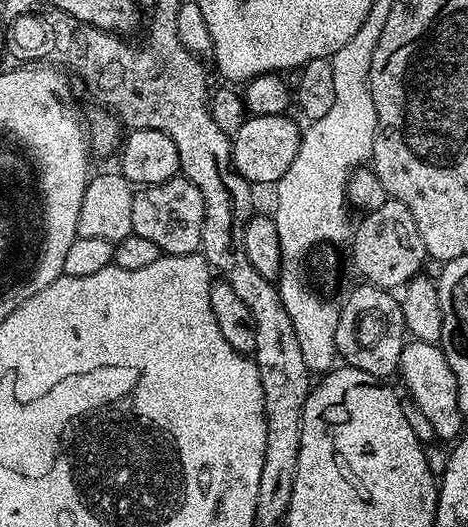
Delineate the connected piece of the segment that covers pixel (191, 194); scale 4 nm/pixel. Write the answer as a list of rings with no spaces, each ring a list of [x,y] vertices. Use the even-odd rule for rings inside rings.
[[[178,176],[163,184],[142,186],[132,201],[133,233],[159,244],[165,254],[196,254],[201,250],[201,233],[205,231],[205,201],[203,192],[191,180]]]

